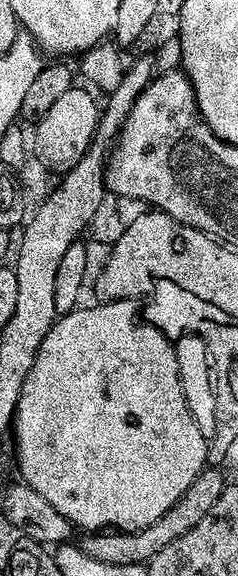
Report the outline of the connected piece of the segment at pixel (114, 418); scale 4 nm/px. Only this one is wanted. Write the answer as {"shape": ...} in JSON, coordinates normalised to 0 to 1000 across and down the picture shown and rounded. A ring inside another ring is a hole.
{"shape":[[[492,524],[441,530],[395,530],[395,538],[328,535],[303,545],[244,550],[197,590],[181,590],[181,604],[164,604],[164,618],[147,625],[147,639],[130,639],[130,653],[113,653],[113,667],[97,667],[97,688],[71,710],[71,802],[88,807],[101,842],[122,844],[248,896],[265,896],[328,922],[441,924],[471,917],[492,924],[588,924],[634,917],[668,903],[702,896],[718,882],[773,865],[819,833],[887,802],[887,767],[819,736],[819,722],[803,722],[803,708],[786,701],[786,688],[769,681],[769,667],[752,653],[752,625],[739,599],[651,566],[597,563],[584,557],[584,531],[576,524]],[[500,566],[525,566],[525,601],[513,601],[513,576]]]}

